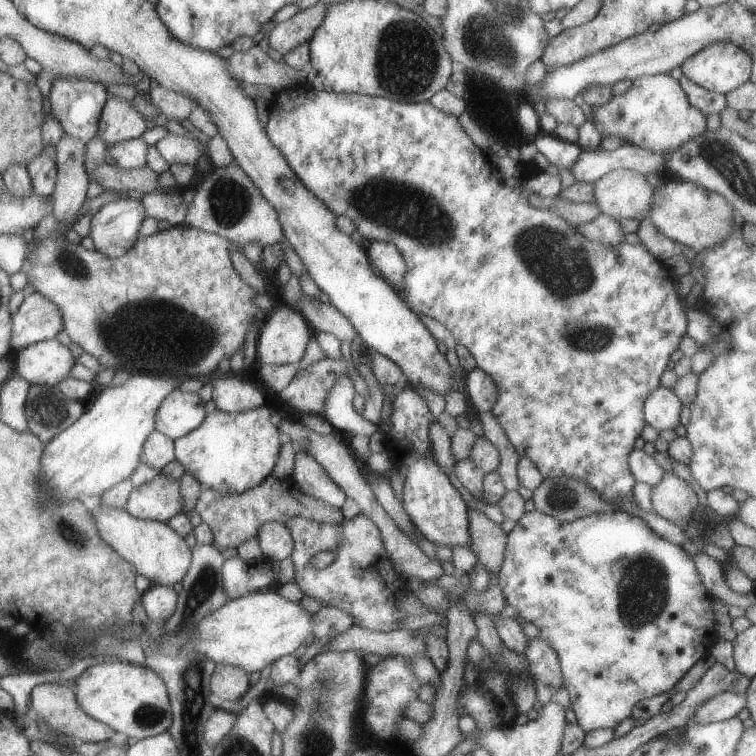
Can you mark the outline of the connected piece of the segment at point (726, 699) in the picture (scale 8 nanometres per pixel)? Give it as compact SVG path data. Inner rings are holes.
M720 692L706 702L698 706L696 714L692 716L692 721L696 724L712 724L712 722L722 722L737 716L742 708L746 707L747 696L734 694L733 692Z

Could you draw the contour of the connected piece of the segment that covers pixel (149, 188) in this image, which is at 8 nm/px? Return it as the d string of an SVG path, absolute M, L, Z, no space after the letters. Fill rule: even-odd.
M96 135L86 144L84 150L84 168L90 180L94 180L103 190L140 190L148 194L161 189L159 174L148 165L132 170L106 163L107 146Z

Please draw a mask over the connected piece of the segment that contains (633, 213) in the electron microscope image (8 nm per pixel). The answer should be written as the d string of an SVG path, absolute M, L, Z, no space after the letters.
M630 169L613 170L595 181L594 200L601 214L614 220L644 220L654 206L654 189L646 176Z

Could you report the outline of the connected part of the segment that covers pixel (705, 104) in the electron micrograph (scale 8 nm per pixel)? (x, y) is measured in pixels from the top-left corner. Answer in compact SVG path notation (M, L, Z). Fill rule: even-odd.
M682 75L679 83L687 94L689 103L698 109L705 117L710 114L722 114L722 110L728 108L726 96L722 93L706 90L698 84L694 84L688 80L686 76Z

